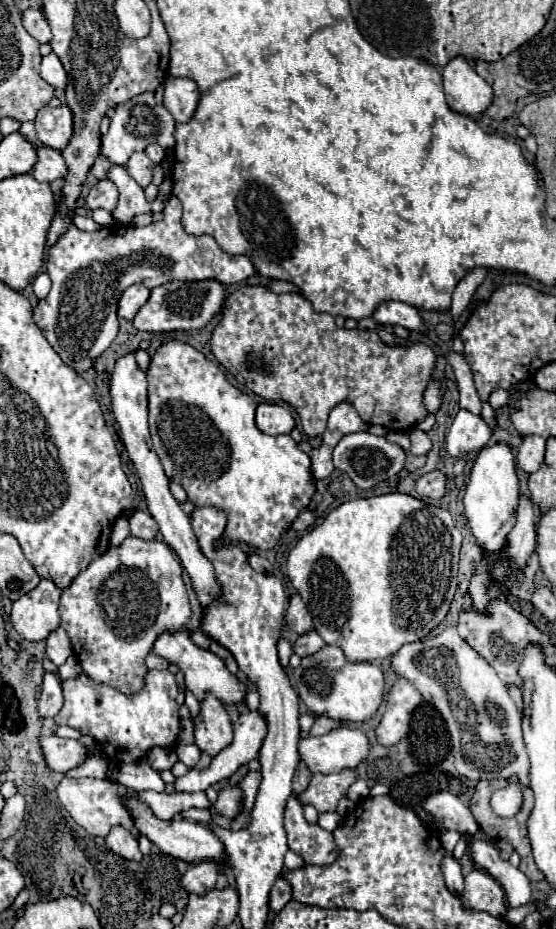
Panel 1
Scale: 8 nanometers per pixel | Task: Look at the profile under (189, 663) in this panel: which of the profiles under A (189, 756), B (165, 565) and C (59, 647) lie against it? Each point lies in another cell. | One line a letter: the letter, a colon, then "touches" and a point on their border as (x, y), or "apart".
A: apart
B: touches (166, 632)
C: apart

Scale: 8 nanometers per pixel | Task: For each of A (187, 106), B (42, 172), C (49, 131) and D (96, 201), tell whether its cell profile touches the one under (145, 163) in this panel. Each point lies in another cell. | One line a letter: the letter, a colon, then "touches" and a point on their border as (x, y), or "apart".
A: apart
B: apart
C: apart
D: apart

